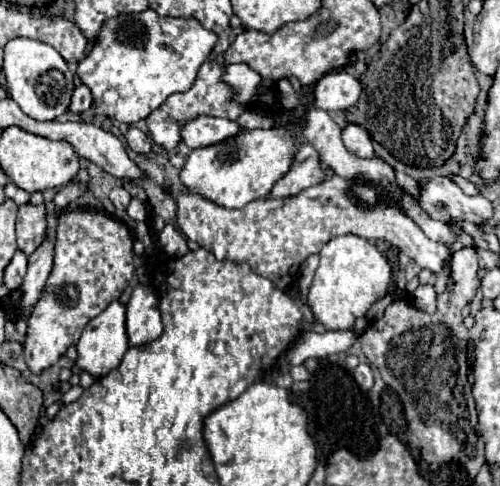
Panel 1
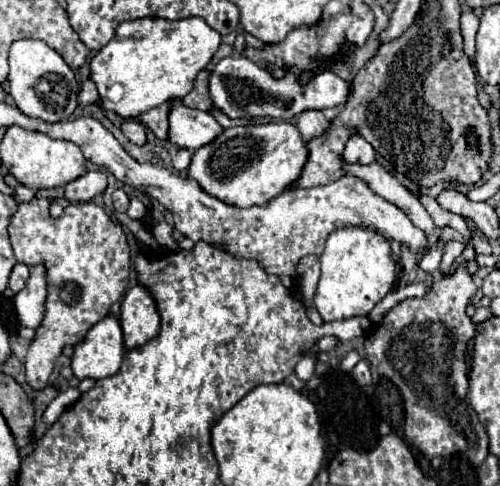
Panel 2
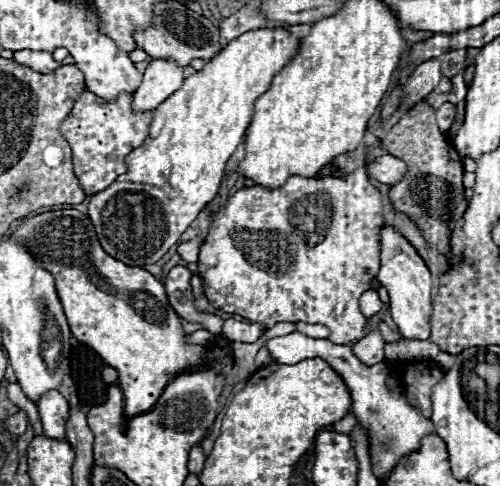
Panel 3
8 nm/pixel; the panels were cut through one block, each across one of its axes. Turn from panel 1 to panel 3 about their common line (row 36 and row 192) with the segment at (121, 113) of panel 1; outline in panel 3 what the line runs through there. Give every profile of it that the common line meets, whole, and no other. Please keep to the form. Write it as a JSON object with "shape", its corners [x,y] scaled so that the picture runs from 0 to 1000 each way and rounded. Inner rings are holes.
{"shape":[[[568,58],[504,62],[500,70],[484,70],[440,111],[416,123],[400,148],[368,160],[368,173],[308,226],[296,284],[248,325],[252,354],[240,358],[212,391],[188,399],[176,420],[176,449],[192,473],[192,486],[224,531],[256,547],[308,543],[360,494],[368,473],[436,399],[452,333],[488,288],[500,259],[512,202],[540,181],[548,152],[580,128],[592,99],[596,78]]]}

